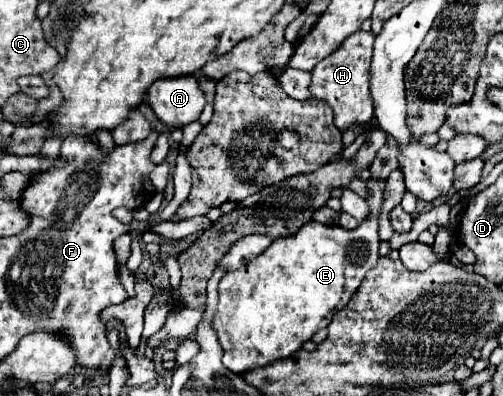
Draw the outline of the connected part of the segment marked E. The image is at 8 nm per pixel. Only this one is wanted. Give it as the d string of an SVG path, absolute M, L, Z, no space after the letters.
M368 178L366 204L370 206L370 218L358 228L342 230L342 226L326 226L310 220L298 234L274 240L268 250L242 270L224 274L218 286L220 302L212 326L224 350L222 362L228 370L242 374L288 358L318 330L326 328L332 316L350 302L366 272L380 258L378 220L386 196L386 182L386 178Z

